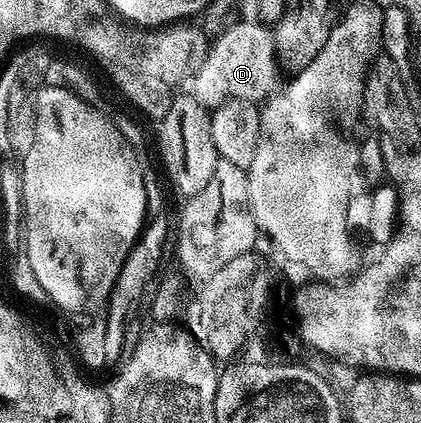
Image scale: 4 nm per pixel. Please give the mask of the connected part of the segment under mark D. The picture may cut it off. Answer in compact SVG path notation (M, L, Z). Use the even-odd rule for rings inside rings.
M241 22L211 41L206 58L190 81L190 94L206 109L222 106L227 100L267 101L273 95L278 61L274 55L274 36L259 22Z

